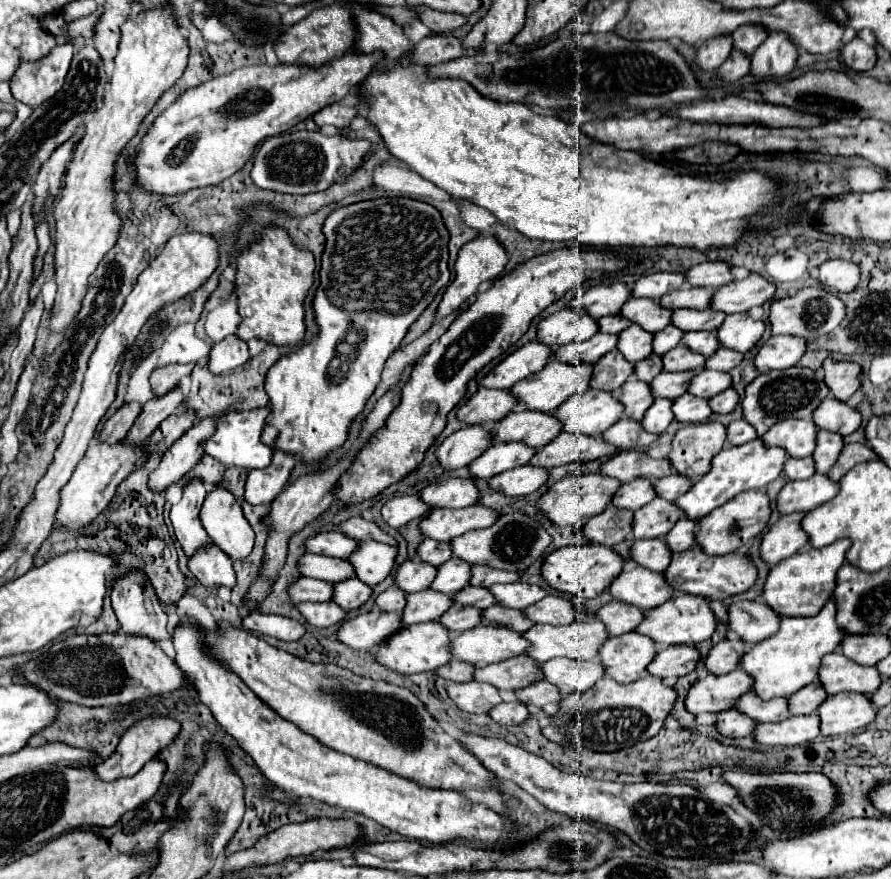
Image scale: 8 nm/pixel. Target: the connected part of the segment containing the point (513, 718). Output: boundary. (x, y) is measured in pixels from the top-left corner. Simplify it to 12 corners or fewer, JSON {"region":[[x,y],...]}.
{"region":[[501,702],[489,712],[497,724],[525,722],[529,710],[523,702]]}

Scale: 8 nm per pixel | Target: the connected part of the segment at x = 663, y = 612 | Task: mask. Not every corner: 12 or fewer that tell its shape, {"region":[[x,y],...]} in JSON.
{"region":[[677,594],[635,632],[659,646],[699,644],[717,628],[705,596]]}

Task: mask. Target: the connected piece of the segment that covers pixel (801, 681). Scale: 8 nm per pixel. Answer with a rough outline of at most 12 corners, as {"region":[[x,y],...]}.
{"region":[[829,600],[813,618],[785,616],[741,668],[763,700],[817,680],[841,646]]}

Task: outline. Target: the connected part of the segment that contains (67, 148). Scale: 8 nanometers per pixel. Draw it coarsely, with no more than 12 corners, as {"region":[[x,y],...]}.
{"region":[[77,136],[63,142],[41,166],[33,184],[39,212],[55,196]]}

